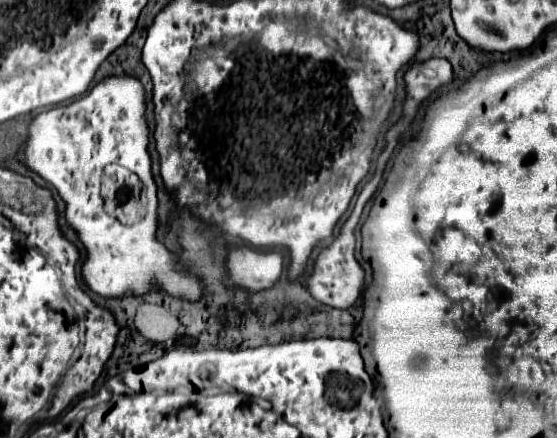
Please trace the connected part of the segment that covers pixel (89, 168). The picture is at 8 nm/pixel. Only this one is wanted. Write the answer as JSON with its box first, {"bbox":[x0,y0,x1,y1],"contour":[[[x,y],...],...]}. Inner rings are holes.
{"bbox":[26,78,204,300],"contour":[[[104,78],[86,96],[72,104],[44,110],[32,120],[26,164],[48,180],[66,202],[66,220],[78,232],[88,250],[88,260],[82,266],[82,272],[90,290],[100,296],[142,296],[152,288],[164,288],[172,296],[196,300],[204,292],[202,284],[180,270],[166,246],[154,238],[158,200],[146,150],[148,126],[144,110],[144,88],[136,78]],[[100,176],[104,200],[100,198]],[[138,178],[146,186],[148,206]]]}

